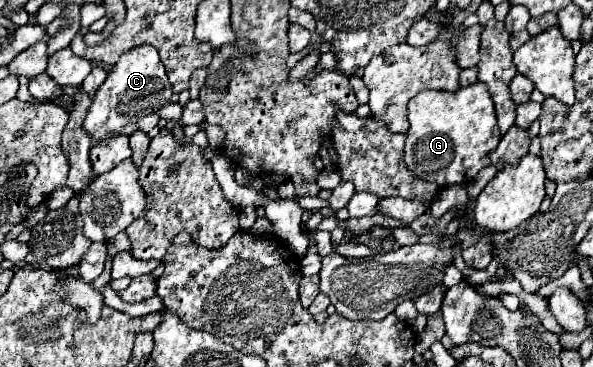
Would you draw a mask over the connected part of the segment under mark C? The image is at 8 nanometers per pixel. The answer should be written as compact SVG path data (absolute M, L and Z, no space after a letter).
M153 46L133 48L119 58L107 80L93 94L91 108L87 110L87 116L83 120L83 132L87 132L95 142L115 138L127 124L135 124L139 118L159 112L165 104L171 102L171 96L173 86L165 74L165 66L157 50Z

